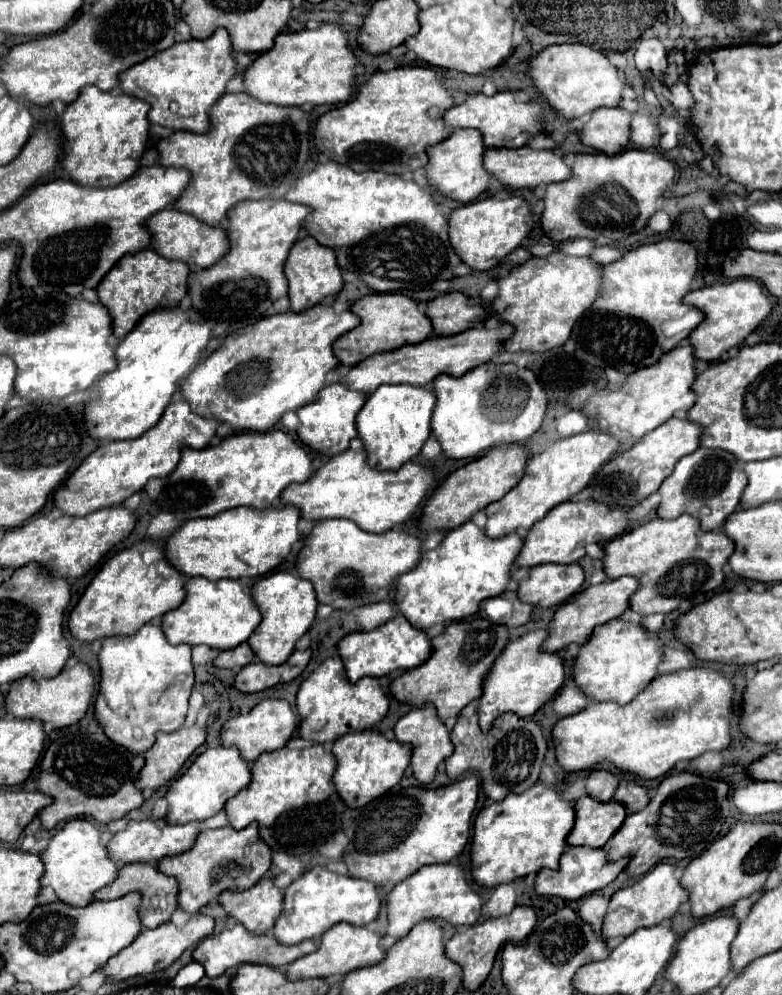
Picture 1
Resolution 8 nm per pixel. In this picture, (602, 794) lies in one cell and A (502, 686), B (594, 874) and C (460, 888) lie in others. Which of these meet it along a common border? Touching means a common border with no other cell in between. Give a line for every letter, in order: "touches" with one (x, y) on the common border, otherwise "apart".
A: apart
B: apart
C: apart

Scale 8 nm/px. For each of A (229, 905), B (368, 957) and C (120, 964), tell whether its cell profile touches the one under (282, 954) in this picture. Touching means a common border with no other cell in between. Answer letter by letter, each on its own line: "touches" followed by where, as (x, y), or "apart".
A: touches (251, 931)
B: touches (303, 955)
C: touches (203, 939)

